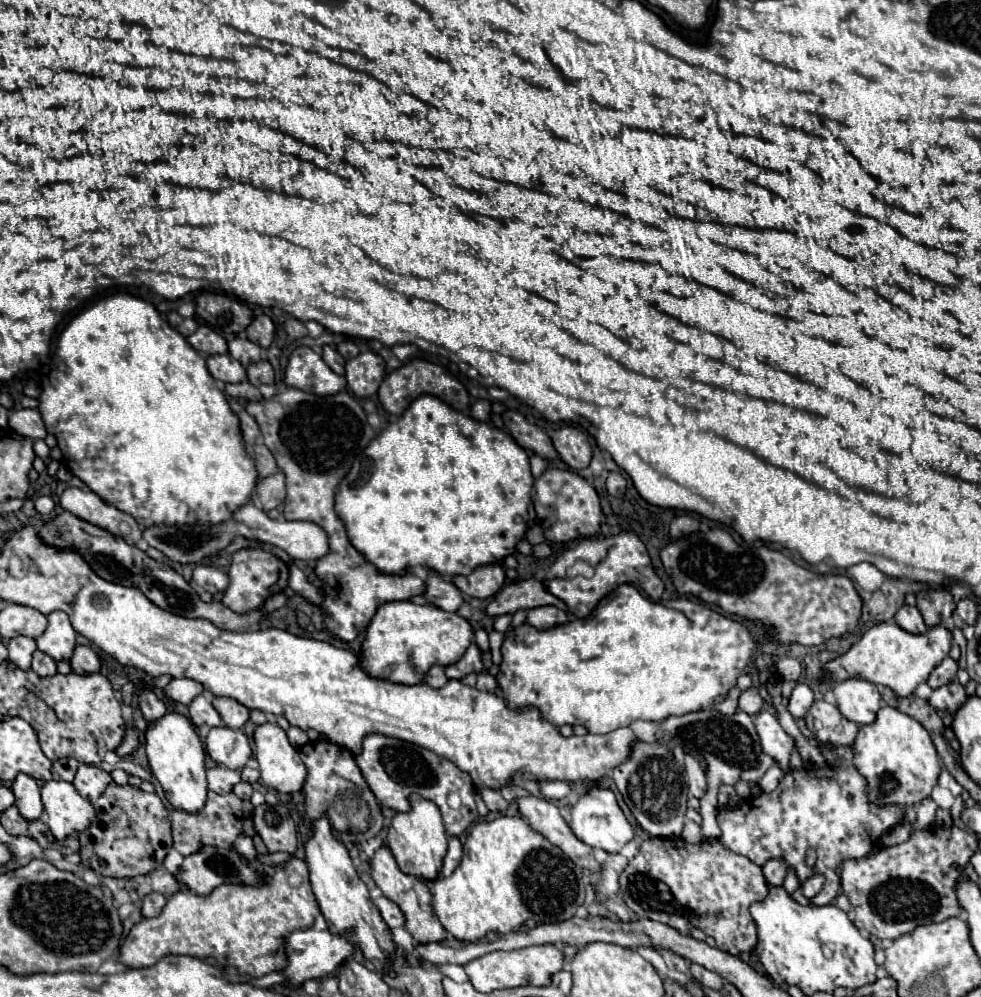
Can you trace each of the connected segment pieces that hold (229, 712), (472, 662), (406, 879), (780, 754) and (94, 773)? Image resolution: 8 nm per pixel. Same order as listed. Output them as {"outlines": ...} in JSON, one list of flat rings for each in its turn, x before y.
{"outlines":[[[214,697,214,699,212,699,212,705,214,705,214,709,220,713,224,725,230,727,230,729,240,729,240,727,244,727,244,723,250,719,250,711,248,711,244,705,236,703,234,699]],[[472,641,472,645,466,649,464,657,454,663,454,665,448,665,446,667,446,677,448,679,462,679,466,677,468,673,480,673,484,667,482,667,482,651,478,649,478,645]],[[382,847,376,855,374,855,374,865,372,865,372,877,378,885,378,889,382,891,382,895,390,901,394,901,402,915,404,915,404,929,414,937,416,943,424,945,424,943,440,943,444,939,448,939,448,933,444,931,444,927,440,927,440,921,436,919,436,915,432,915,432,907,430,907,430,901,432,901,432,895,430,895,430,889,428,885,418,879,418,877,412,877,412,875,404,875,398,865,396,865,396,859,392,855,392,851,388,851,388,847]],[[770,709,760,711,754,717,754,723,756,723,762,751,766,755,770,755,772,759,776,759,784,771,790,771,788,761,790,761,790,753,796,745,794,745,794,739,790,735,786,735,786,731,780,727,774,711,770,711]],[[80,765,72,783,84,799,94,803,104,793,104,789,112,783,112,777,110,773,106,773,96,765]]]}

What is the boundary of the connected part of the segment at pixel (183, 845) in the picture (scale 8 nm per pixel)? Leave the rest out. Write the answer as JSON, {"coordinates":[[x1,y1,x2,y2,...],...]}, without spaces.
{"coordinates":[[208,791,208,803,198,815,190,815,184,811,172,811,172,837,174,837,174,849,180,855,192,855,200,851,204,845,218,847,218,849,230,849,234,839,242,833,242,799,238,799,234,793,228,795,216,795,214,791]]}

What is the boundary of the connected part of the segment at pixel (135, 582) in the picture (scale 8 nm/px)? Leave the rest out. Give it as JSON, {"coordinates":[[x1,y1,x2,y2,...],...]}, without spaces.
{"coordinates":[[62,513,56,515,54,519,46,521,40,529,38,529,38,537,42,543,56,547,60,551,76,551,84,557,84,561,92,567,92,571,110,581,110,583,118,583,118,585,126,585,126,587,136,587,140,589,154,605,158,605,160,609,168,609,170,613,182,615,182,617,190,617,190,619,208,619,210,623,214,623,220,629,226,631,250,631,256,629,260,619,262,619,262,609,256,609,252,613,244,613,238,615,232,609,224,607,220,601,212,601,212,603,204,603,198,593,184,581,182,575,178,575,172,567,158,563,154,559,150,559,144,551,140,551,138,547,130,547,126,545,124,539,116,537,92,523,86,523,82,519,78,519,72,513]]}

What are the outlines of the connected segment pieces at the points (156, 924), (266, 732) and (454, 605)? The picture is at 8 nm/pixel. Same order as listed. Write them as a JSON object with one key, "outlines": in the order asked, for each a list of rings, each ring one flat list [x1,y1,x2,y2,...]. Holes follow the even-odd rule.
{"outlines":[[[292,857,284,865,276,865,266,871,266,885,260,889,256,887,246,887,246,885,220,885,216,887,208,897,200,897,192,891,178,891,172,897,168,897,168,903,164,911,158,917,152,919,142,919,138,925,132,927,128,937,118,949,116,961,122,963,128,969,142,969,158,963,166,955,190,955,198,959,216,959,220,967,234,967,240,975,250,975,250,977,262,977,272,971,282,971,286,963,284,955,284,937,288,937,292,931,298,929,308,929,312,927,316,915,320,913,316,897,310,889,308,881,308,869,302,859],[290,875,300,875,302,885,292,887,290,885]],[[272,721,258,725,254,731,254,743,264,785,286,795,292,795,304,787,308,775,306,767,300,763,296,749,288,743,284,729]],[[428,573,428,581,426,581,426,593,420,597,414,597,416,603,430,603,436,605,444,611,452,611,456,613,462,603,464,603,464,595,448,581,444,581,440,575,436,573]]]}

